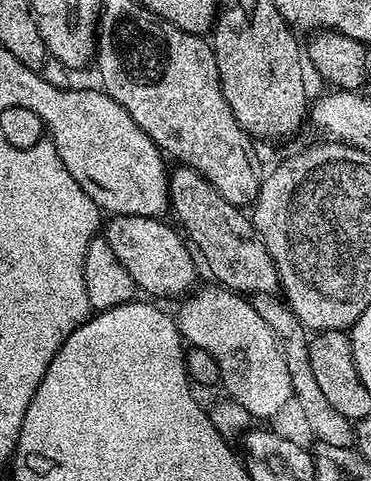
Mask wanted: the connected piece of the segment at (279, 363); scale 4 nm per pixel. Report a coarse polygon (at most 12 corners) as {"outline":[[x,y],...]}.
{"outline":[[197,287],[181,337],[249,417],[293,403],[284,351],[243,295]]}

